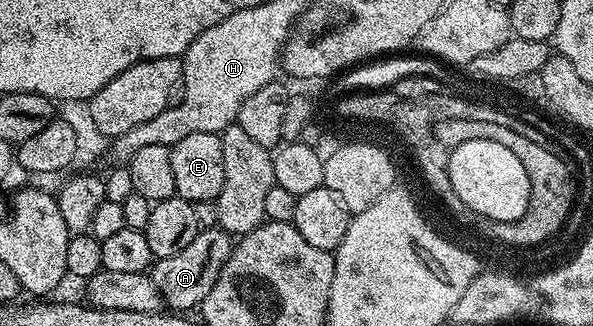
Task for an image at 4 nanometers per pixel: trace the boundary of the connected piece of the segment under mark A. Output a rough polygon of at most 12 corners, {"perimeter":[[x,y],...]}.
{"perimeter":[[205,227],[151,270],[170,310],[196,310],[234,238]]}

